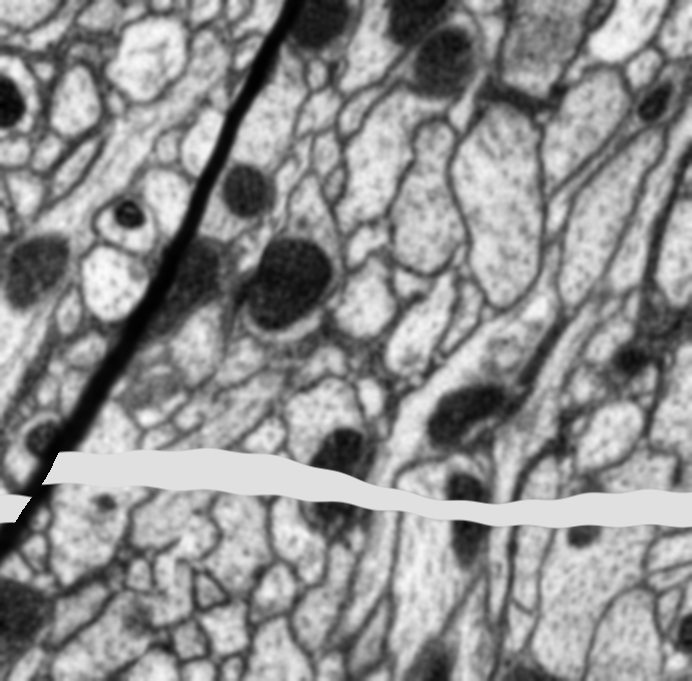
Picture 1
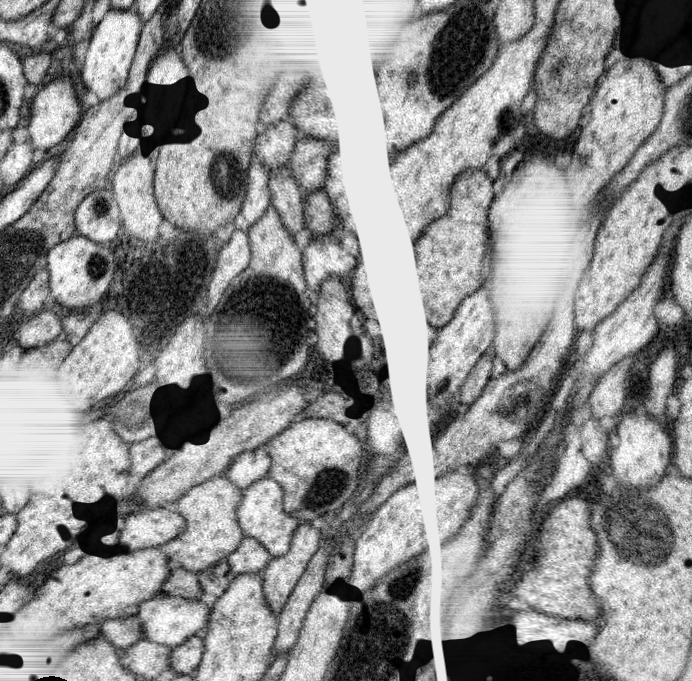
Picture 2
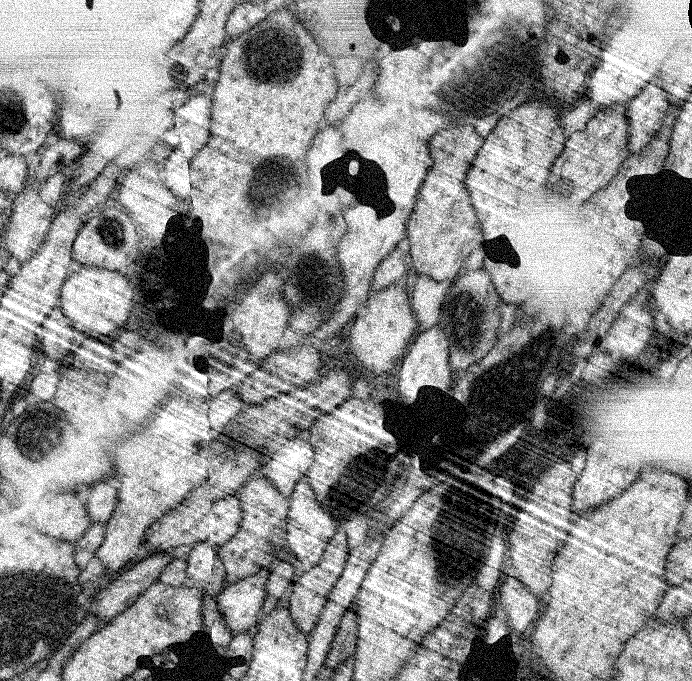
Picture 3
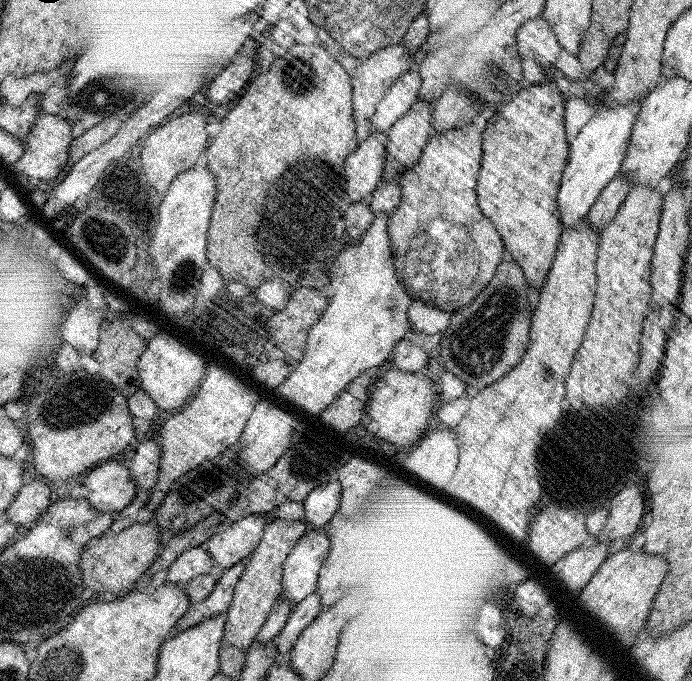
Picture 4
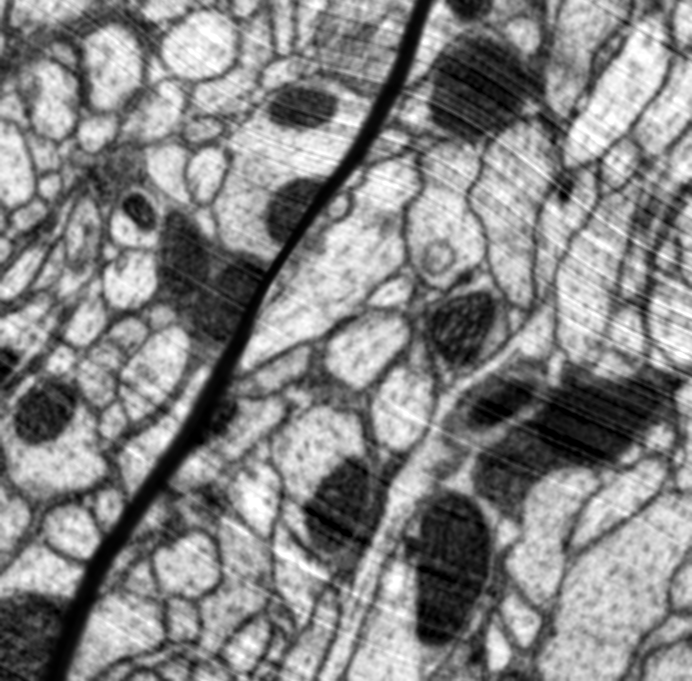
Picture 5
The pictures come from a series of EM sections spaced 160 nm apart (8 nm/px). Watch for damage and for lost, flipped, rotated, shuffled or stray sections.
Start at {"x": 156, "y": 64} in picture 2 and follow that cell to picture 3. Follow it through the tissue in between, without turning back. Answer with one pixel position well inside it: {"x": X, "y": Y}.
{"x": 187, "y": 131}

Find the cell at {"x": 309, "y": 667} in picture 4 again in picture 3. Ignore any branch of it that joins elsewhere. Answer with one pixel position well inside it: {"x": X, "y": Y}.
{"x": 311, "y": 593}

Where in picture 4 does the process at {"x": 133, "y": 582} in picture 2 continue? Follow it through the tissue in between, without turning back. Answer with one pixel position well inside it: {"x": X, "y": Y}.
{"x": 82, "y": 678}

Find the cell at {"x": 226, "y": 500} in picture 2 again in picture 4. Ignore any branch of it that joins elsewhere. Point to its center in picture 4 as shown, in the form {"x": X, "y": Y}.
{"x": 261, "y": 586}

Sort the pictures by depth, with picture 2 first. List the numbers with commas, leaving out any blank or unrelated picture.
2, 1, 3, 5, 4

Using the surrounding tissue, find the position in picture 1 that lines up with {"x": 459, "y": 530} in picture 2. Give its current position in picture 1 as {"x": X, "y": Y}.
{"x": 467, "y": 527}

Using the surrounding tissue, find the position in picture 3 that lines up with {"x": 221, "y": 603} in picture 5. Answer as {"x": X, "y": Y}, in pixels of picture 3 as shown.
{"x": 242, "y": 552}

